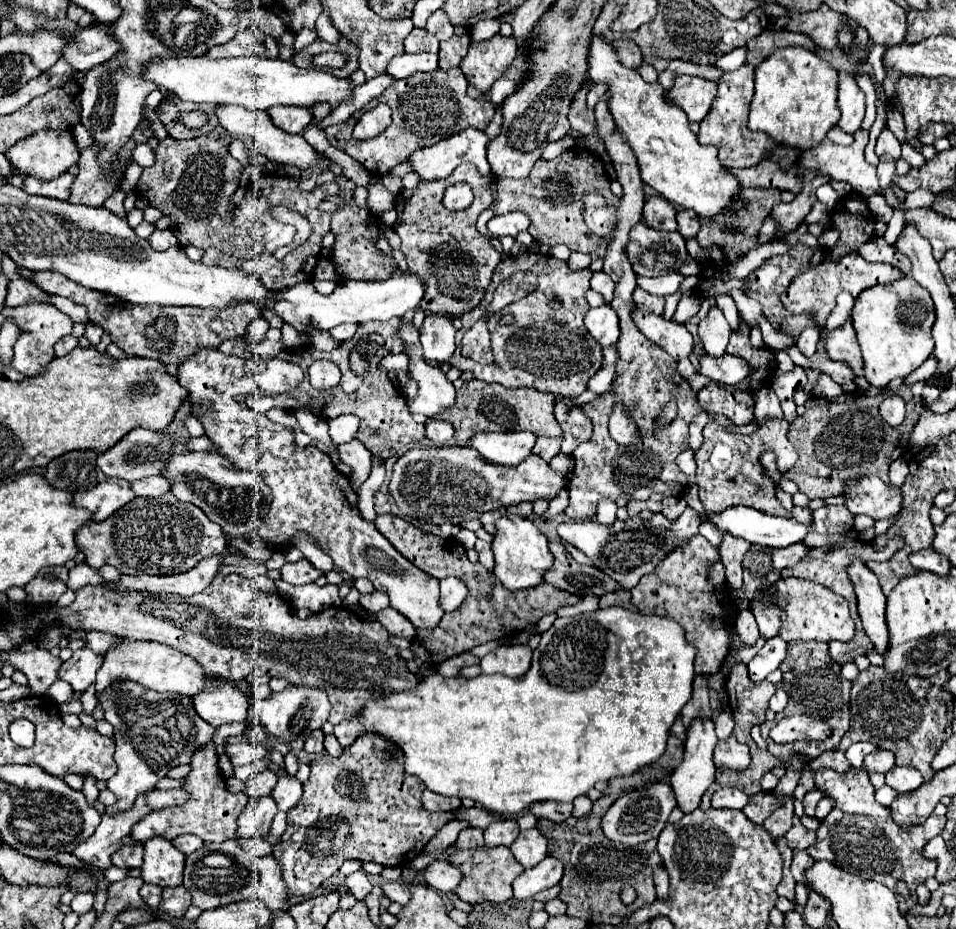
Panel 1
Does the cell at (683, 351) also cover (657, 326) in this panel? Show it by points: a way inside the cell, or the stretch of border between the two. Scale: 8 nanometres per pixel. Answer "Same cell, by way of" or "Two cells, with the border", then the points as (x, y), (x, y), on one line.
Same cell, by way of (674, 336)

